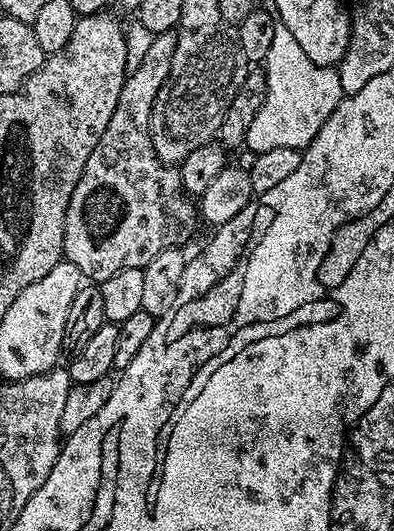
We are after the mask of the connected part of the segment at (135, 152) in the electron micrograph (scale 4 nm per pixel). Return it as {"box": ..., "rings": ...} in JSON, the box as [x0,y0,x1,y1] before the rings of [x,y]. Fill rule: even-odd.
{"box":[63,32,196,283],"rings":[[[177,32],[154,34],[141,65],[128,72],[127,82],[121,87],[121,99],[117,99],[117,109],[113,111],[113,119],[109,119],[109,127],[105,127],[101,143],[93,147],[93,155],[89,155],[89,163],[85,163],[81,179],[77,179],[77,187],[73,187],[69,211],[65,211],[63,256],[92,282],[102,283],[109,279],[109,275],[117,275],[117,271],[144,269],[156,255],[161,255],[161,251],[182,246],[182,241],[189,240],[195,233],[196,202],[184,189],[178,168],[164,165],[153,151],[148,129],[151,108],[167,81],[176,47]]]}

